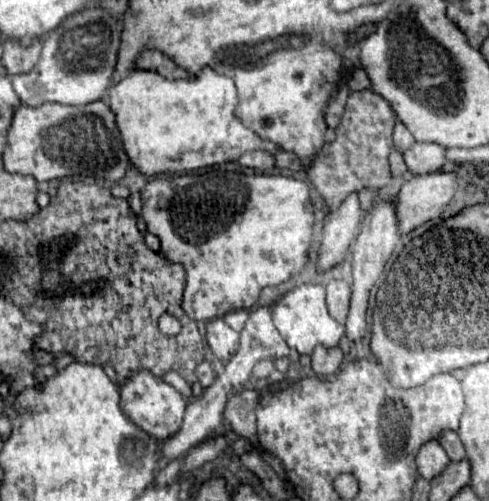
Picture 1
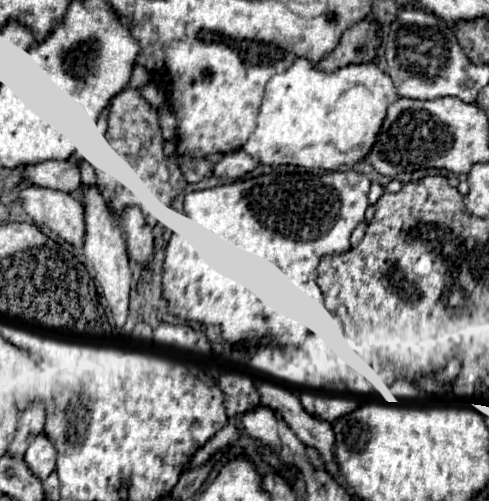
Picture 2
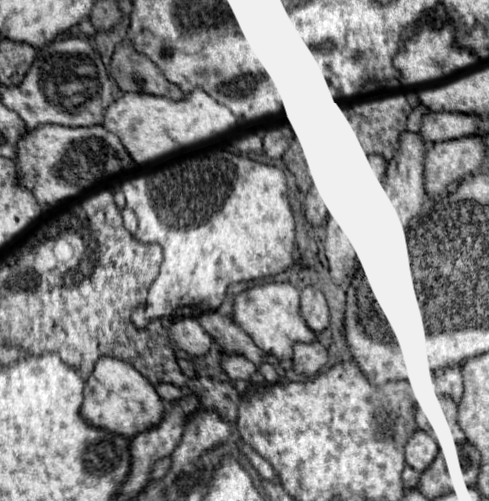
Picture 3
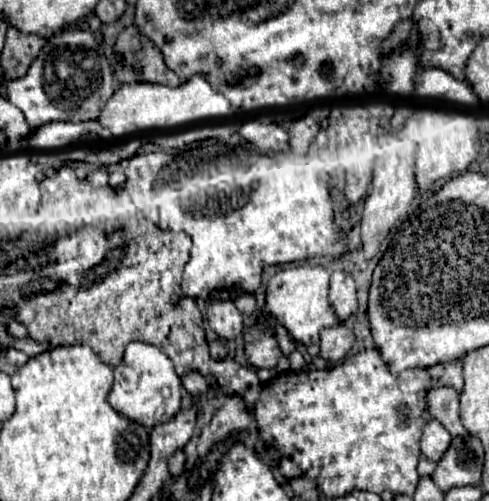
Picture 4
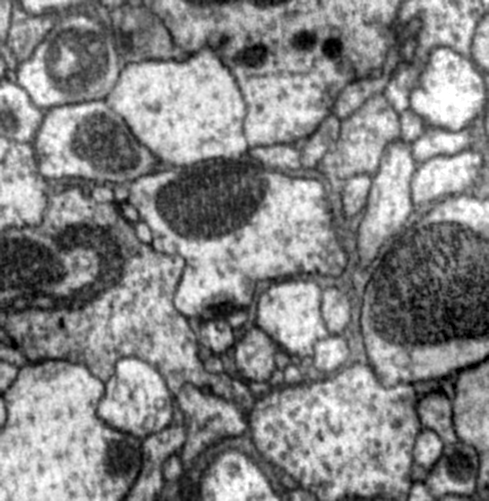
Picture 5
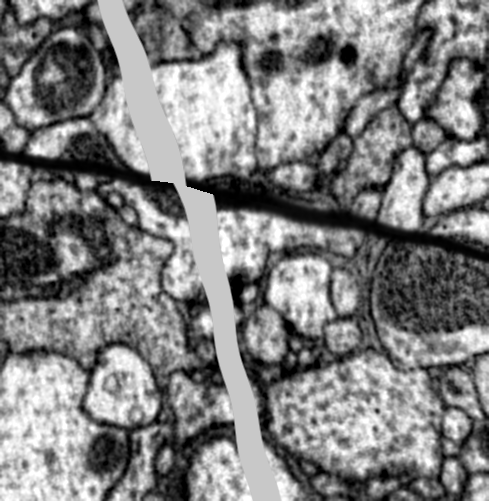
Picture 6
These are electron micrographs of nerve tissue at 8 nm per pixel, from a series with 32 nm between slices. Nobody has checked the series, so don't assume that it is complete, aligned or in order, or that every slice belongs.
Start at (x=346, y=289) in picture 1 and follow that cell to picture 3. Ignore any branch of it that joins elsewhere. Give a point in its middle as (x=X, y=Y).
(x=314, y=305)

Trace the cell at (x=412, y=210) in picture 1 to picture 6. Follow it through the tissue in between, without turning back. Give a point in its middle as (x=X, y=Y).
(x=456, y=188)

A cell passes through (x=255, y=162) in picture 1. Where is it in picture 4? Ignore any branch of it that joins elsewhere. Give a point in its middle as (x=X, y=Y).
(x=266, y=137)

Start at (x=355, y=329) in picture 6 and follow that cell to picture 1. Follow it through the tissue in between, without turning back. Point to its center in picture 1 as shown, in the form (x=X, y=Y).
(x=326, y=361)

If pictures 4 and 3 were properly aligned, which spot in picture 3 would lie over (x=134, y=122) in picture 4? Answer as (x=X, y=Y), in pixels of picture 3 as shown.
(x=141, y=127)

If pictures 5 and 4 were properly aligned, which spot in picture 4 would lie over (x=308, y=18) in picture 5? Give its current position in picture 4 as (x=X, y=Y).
(x=302, y=36)

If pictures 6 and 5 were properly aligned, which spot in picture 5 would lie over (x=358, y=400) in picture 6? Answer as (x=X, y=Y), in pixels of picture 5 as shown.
(x=339, y=418)

